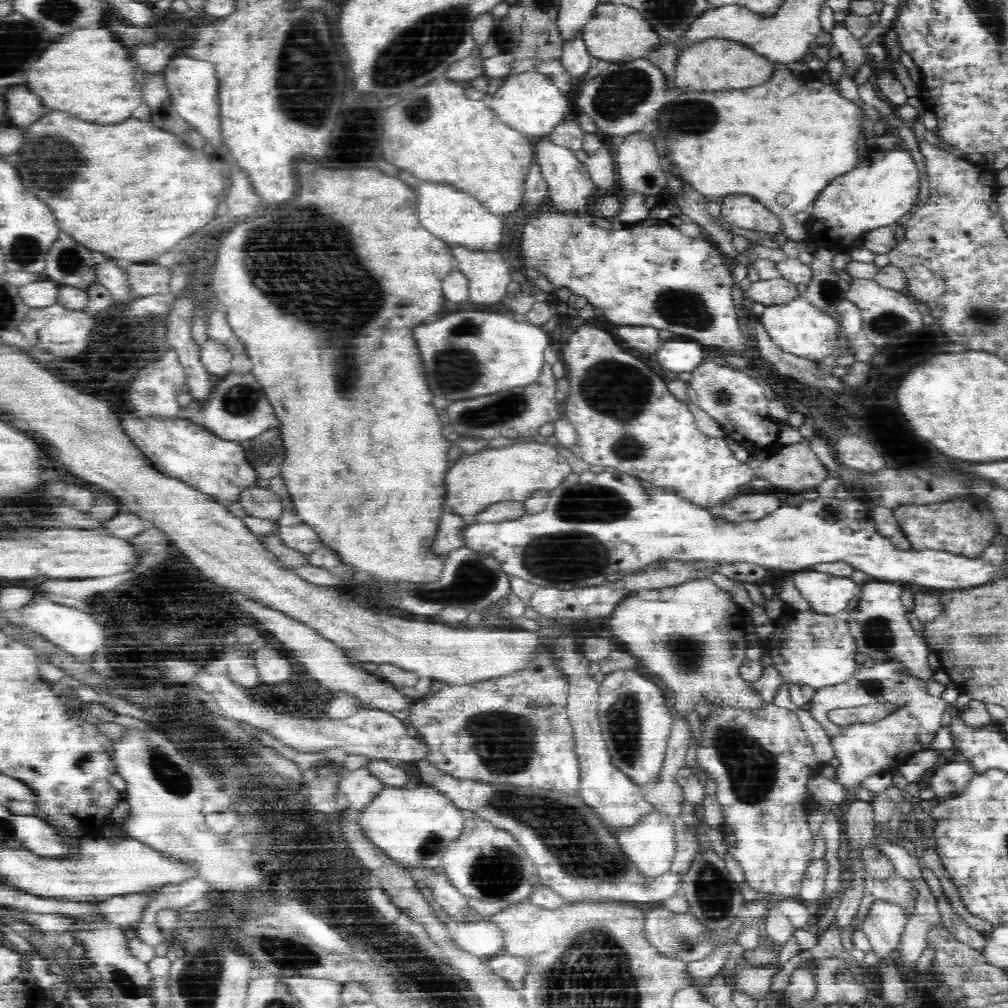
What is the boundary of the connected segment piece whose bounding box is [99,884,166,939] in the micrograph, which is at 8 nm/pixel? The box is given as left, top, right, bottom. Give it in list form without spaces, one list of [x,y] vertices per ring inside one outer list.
[[[154,884],[148,888],[136,890],[136,892],[112,895],[99,906],[99,910],[109,920],[122,926],[129,938],[136,938],[138,935],[135,935],[134,932],[138,930],[139,934],[139,926],[143,921],[144,911],[165,886],[166,884]]]

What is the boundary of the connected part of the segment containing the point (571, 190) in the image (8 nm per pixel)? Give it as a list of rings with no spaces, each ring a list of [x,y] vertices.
[[[551,132],[540,134],[533,140],[534,155],[542,168],[542,176],[548,181],[548,199],[552,200],[554,211],[582,211],[588,198],[594,193],[595,186],[590,179],[588,168],[576,157],[576,150],[556,144]]]

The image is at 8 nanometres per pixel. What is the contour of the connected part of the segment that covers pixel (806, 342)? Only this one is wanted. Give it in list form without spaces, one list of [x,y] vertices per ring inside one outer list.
[[[801,296],[788,302],[788,304],[765,305],[764,312],[762,312],[758,322],[770,335],[770,338],[782,347],[782,350],[791,352],[796,356],[820,361],[826,356],[830,356],[834,350],[837,324],[832,318],[815,310]]]

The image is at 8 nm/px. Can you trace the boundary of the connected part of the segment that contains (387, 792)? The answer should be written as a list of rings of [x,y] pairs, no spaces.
[[[418,782],[416,790],[384,787],[364,808],[356,821],[364,838],[376,845],[390,861],[406,869],[442,869],[444,849],[460,834],[464,818],[460,808],[451,804],[433,788]]]

